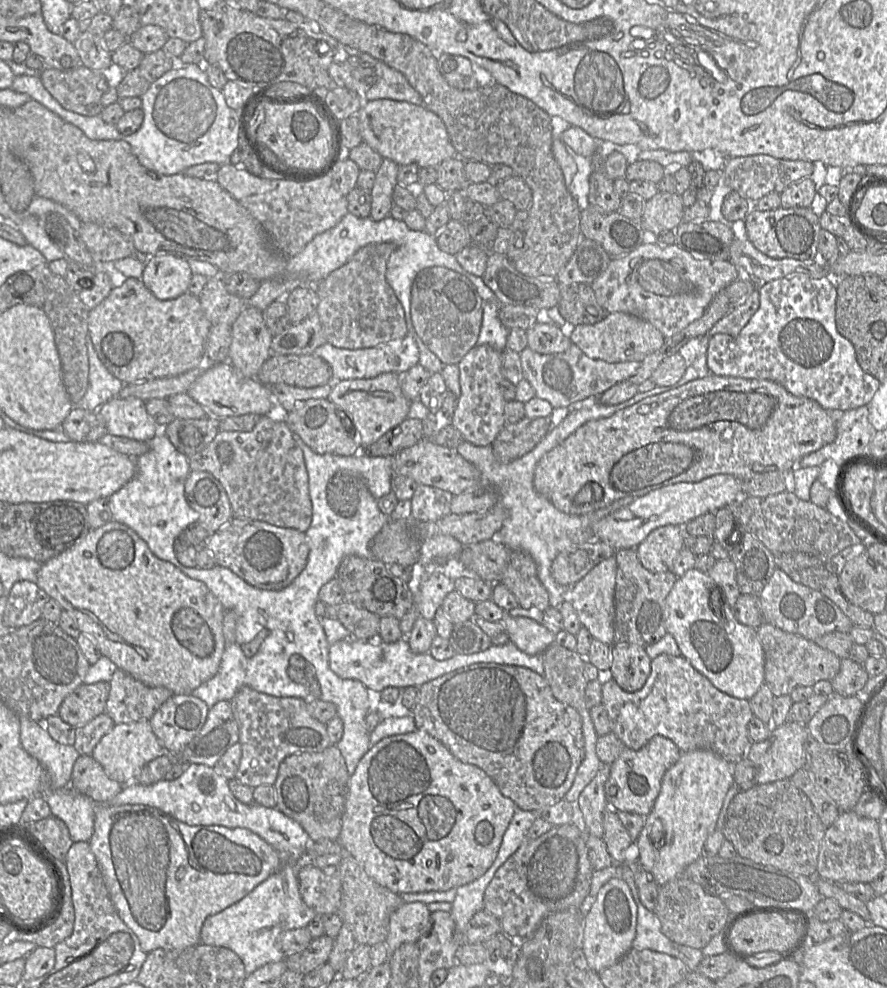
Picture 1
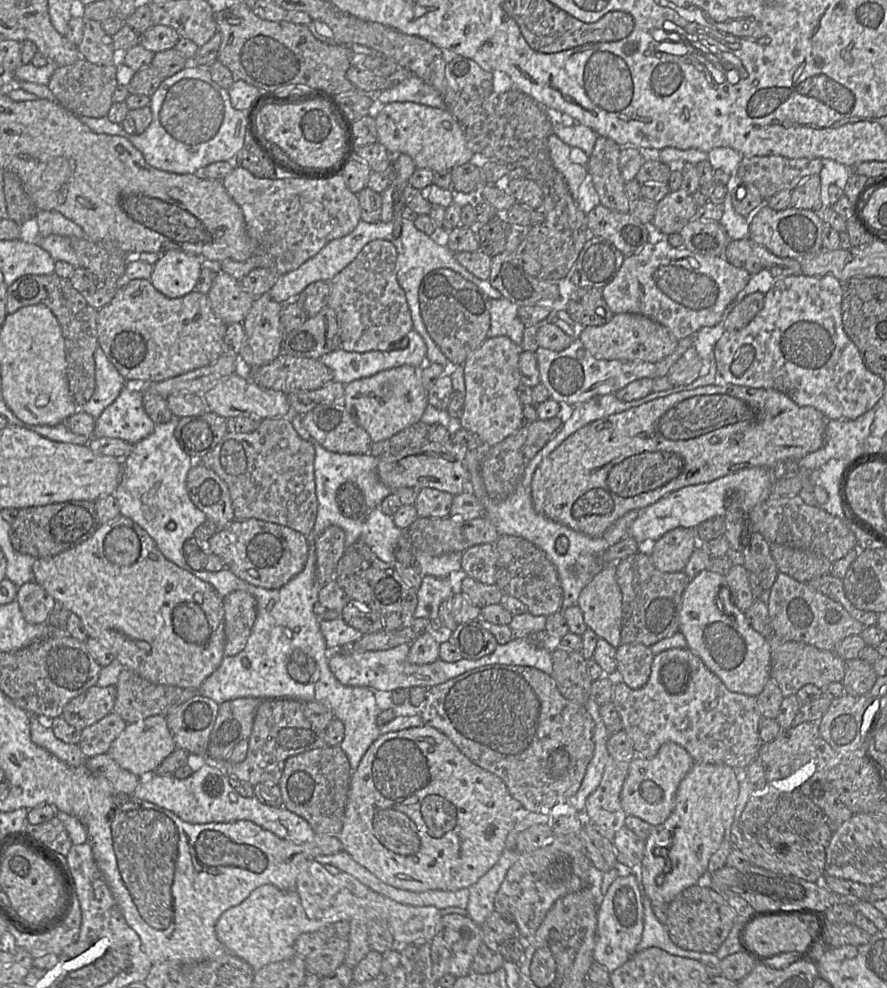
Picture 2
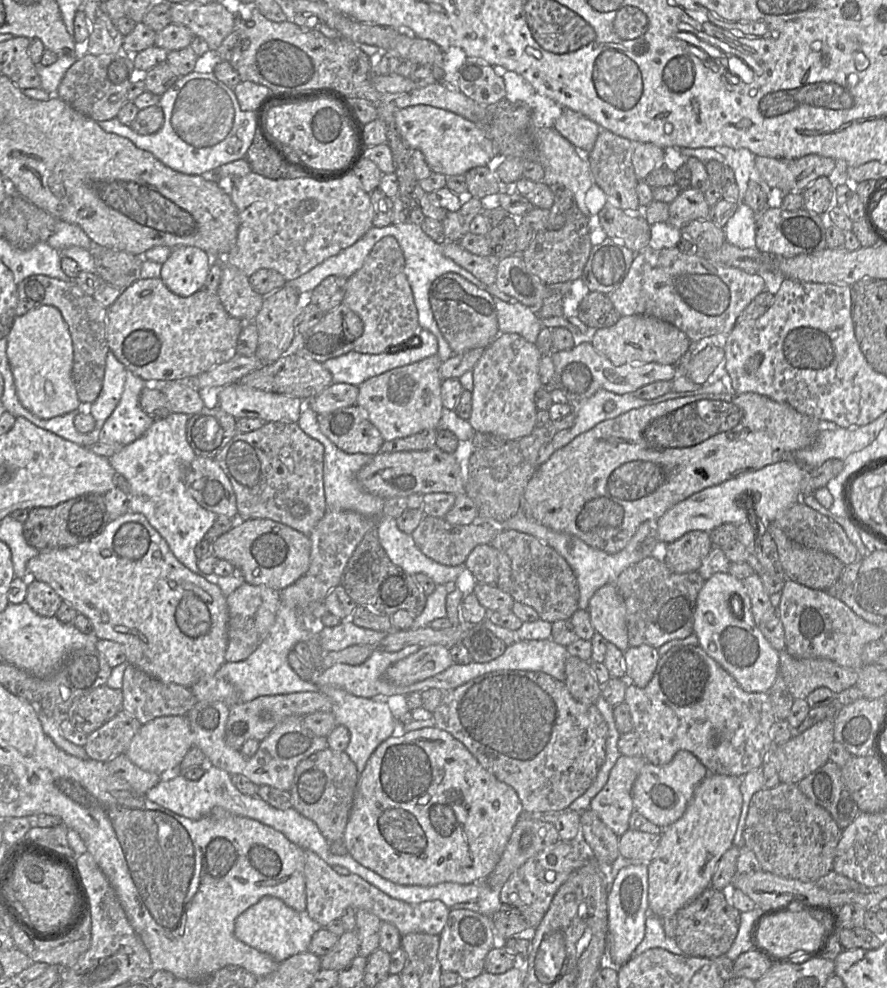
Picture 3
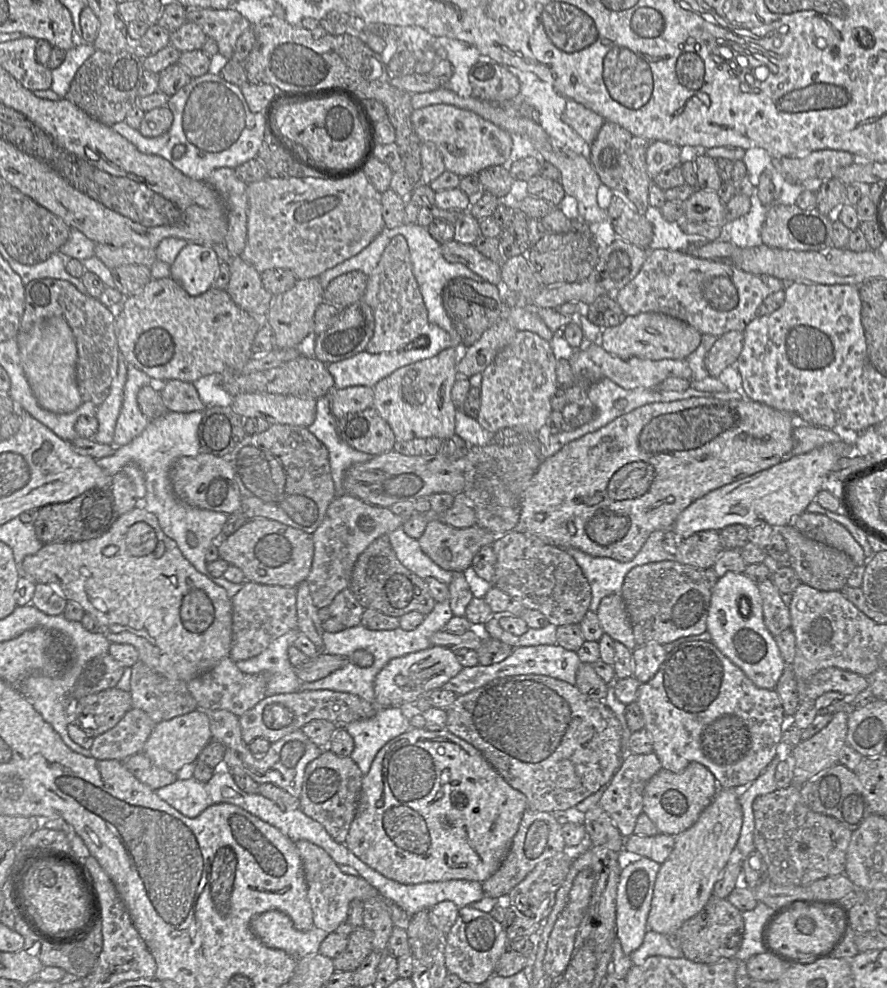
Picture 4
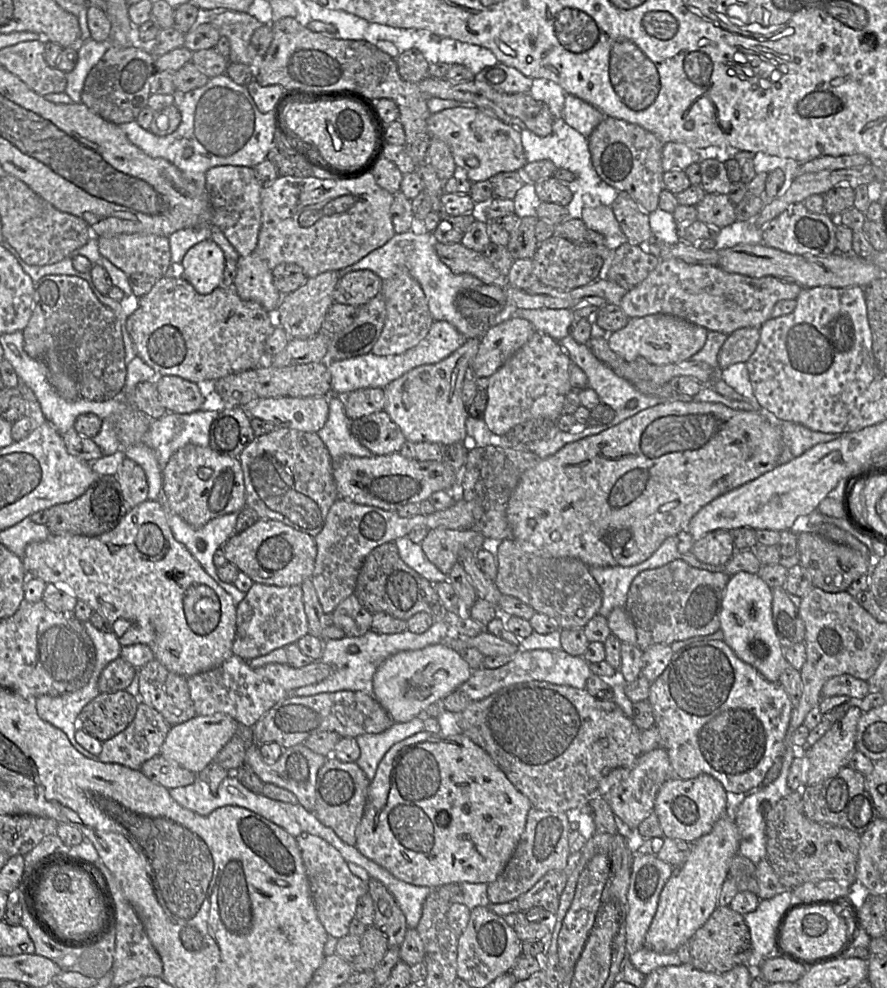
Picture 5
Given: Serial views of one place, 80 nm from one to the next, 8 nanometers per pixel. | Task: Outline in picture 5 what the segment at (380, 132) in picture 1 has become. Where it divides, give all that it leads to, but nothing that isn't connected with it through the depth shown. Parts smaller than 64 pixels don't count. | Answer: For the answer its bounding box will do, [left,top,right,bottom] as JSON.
[427,107,528,182]

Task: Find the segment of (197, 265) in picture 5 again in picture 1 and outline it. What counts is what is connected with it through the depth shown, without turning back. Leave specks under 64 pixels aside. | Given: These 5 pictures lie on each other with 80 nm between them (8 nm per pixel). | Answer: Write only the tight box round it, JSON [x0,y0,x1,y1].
[141,254,193,300]

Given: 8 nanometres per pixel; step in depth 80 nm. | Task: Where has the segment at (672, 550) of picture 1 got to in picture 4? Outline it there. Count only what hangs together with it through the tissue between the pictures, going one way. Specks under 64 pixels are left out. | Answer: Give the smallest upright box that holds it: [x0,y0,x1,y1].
[674,531,724,569]

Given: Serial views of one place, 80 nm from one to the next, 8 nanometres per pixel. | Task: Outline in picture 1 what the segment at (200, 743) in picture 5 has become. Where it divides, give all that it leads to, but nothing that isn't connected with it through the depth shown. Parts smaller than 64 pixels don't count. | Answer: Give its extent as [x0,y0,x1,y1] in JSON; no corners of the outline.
[91,720,165,786]

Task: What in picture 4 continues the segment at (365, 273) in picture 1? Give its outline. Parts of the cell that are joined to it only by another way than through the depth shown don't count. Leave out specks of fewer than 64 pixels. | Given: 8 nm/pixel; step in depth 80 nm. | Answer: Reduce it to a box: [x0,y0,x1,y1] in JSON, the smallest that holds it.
[363,236,428,354]

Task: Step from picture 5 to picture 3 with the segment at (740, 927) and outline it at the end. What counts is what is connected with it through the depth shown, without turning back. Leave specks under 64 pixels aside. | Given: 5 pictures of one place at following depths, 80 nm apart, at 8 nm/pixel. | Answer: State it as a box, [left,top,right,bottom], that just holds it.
[675,886,740,959]

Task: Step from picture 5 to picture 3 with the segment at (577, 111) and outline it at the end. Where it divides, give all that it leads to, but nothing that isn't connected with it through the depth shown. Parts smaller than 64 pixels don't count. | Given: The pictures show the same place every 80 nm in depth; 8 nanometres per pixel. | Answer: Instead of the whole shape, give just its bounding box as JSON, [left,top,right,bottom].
[554,109,600,153]

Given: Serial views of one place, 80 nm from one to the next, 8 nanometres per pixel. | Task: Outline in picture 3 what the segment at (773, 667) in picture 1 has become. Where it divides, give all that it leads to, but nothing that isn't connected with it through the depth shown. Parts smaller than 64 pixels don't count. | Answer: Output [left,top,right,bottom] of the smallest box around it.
[778,649,857,699]

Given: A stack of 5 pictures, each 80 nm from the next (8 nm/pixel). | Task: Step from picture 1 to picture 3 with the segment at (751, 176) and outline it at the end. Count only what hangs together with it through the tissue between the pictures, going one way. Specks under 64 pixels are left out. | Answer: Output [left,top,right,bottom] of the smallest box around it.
[755,154,836,193]

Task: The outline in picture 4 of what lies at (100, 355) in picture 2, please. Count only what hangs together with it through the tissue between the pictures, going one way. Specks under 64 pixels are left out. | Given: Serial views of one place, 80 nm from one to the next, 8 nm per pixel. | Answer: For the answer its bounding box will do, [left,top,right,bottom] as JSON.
[95,355,128,445]

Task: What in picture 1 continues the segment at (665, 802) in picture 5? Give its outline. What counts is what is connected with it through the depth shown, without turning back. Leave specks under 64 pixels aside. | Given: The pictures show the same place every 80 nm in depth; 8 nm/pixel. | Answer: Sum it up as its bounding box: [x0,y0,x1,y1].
[605,735,681,817]

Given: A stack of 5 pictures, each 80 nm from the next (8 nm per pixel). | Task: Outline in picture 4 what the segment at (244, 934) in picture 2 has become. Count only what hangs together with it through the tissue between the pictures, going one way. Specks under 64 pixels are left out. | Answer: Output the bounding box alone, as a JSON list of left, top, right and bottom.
[250,910,328,959]

